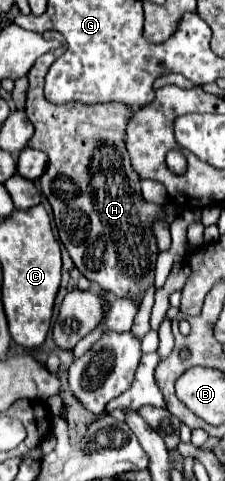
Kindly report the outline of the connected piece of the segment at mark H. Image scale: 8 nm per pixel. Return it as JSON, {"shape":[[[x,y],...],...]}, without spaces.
{"shape":[[[58,31],[43,33],[45,39],[62,41],[60,49],[46,53],[34,63],[34,69],[28,73],[28,95],[26,95],[26,115],[36,127],[34,137],[30,139],[32,149],[40,149],[48,155],[46,173],[40,177],[40,187],[52,205],[54,223],[58,235],[68,249],[74,265],[80,273],[98,283],[100,289],[114,293],[116,297],[126,297],[126,293],[142,293],[154,283],[154,265],[158,257],[156,237],[152,225],[156,219],[164,217],[162,205],[144,201],[140,193],[140,177],[132,169],[130,155],[126,151],[126,123],[128,123],[128,109],[122,105],[54,105],[44,97],[44,75],[46,67],[58,59],[67,50],[64,37]]]}

